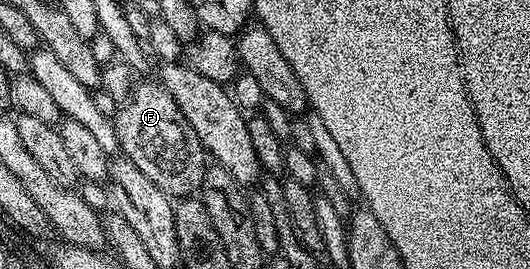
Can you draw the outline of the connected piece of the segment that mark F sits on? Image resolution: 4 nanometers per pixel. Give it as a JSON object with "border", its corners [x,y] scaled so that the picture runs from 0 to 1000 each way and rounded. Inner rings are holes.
{"border":[[[291,301],[258,312],[211,446],[223,550],[236,595],[253,606],[308,721],[340,747],[368,729],[383,699],[392,576],[362,465],[308,316]]]}

